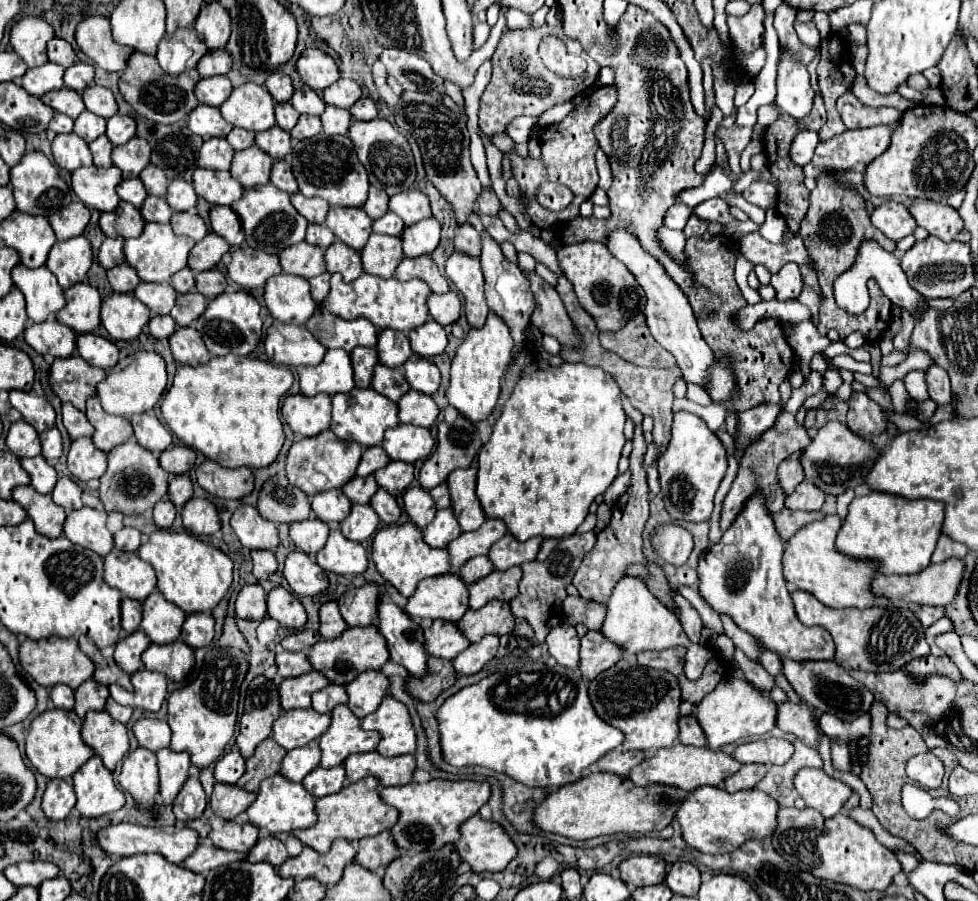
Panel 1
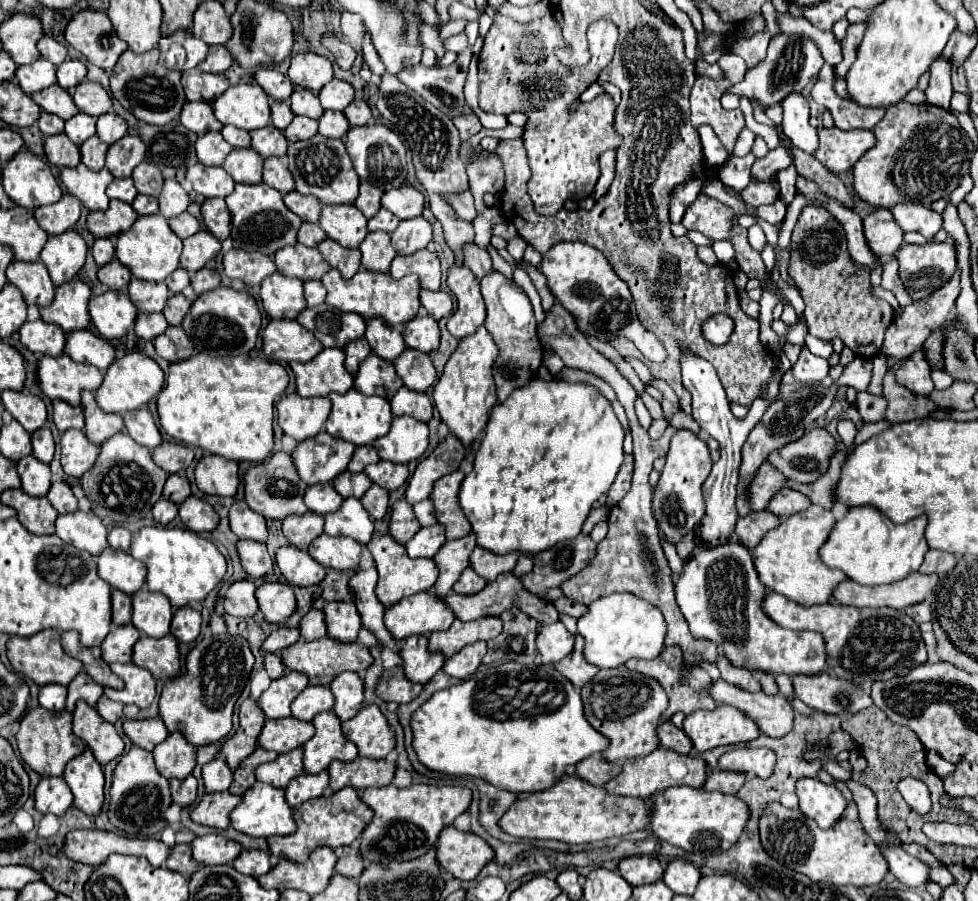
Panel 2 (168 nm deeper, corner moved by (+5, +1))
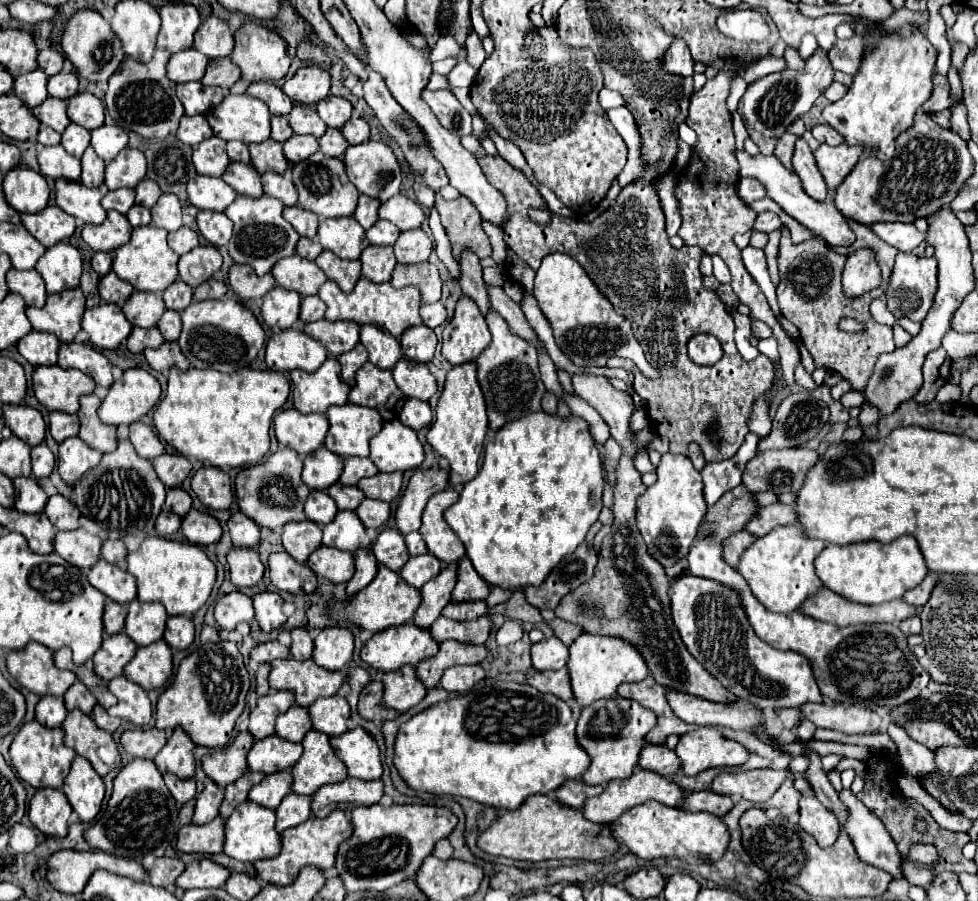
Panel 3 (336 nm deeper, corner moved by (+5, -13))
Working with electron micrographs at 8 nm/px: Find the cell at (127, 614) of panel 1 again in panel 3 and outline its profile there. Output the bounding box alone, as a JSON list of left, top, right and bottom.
[104,600,126,636]

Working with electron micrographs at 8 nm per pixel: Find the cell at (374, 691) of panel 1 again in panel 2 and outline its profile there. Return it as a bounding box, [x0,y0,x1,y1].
[330,672,364,720]

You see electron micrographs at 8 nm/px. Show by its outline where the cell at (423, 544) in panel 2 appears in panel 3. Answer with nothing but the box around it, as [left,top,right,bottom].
[400,552,442,588]

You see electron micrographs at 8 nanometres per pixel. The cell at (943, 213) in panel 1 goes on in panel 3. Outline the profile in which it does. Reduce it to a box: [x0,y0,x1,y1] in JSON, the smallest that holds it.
[870,222,926,252]

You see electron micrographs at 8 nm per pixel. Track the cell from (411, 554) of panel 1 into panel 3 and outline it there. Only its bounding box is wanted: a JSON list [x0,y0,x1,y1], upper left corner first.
[330,564,422,632]

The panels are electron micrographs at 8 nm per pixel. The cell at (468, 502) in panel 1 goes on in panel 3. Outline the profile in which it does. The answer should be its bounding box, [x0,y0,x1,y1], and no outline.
[420,488,466,564]

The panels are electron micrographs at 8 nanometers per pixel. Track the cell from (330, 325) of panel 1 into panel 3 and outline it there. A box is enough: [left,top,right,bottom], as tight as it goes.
[304,322,360,358]

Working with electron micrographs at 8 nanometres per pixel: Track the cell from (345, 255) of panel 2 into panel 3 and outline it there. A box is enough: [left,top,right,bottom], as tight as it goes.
[316,250,362,292]

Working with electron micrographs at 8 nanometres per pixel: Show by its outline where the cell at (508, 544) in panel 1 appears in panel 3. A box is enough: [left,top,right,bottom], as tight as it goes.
[452,556,490,602]

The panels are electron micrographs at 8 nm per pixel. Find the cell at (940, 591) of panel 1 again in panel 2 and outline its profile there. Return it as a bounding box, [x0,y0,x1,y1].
[830,572,938,610]

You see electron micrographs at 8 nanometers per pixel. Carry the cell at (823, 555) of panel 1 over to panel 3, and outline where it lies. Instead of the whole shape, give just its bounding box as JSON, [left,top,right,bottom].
[738,526,826,614]

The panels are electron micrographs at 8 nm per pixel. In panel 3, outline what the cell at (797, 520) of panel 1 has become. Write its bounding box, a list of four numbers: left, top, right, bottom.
[722,530,756,568]

